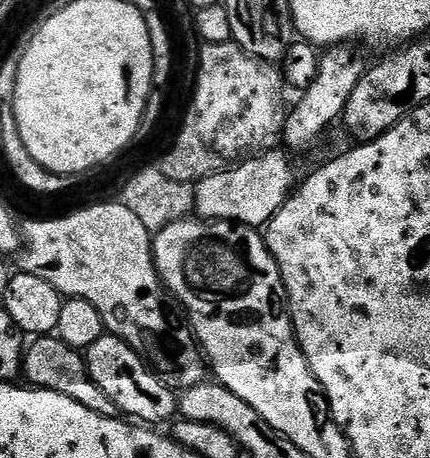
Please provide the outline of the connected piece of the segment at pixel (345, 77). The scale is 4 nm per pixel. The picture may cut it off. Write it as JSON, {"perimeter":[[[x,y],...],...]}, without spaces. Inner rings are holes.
{"perimeter":[[[351,43],[335,44],[320,56],[316,77],[298,96],[300,99],[296,101],[295,108],[292,111],[290,108],[283,120],[281,143],[288,152],[309,150],[322,137],[326,127],[340,122],[345,105],[367,68],[367,60],[354,47],[356,46]]]}

